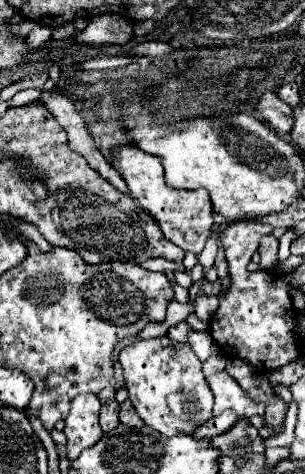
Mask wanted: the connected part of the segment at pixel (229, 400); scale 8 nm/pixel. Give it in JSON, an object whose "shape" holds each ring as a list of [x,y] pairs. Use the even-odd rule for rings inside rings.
{"shape":[[[227,372],[211,374],[207,378],[207,382],[215,396],[215,406],[213,406],[215,416],[219,416],[223,410],[233,410],[243,418],[251,418],[255,414],[257,416],[265,414],[265,404],[251,400],[247,396],[247,392],[243,388],[239,388],[239,384]]]}

